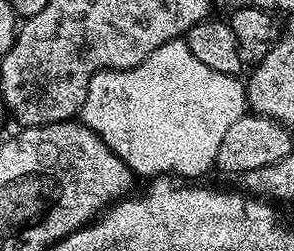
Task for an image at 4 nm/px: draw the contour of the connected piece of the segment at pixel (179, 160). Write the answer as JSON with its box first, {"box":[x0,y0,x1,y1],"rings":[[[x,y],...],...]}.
{"box":[79,37,247,181],"rings":[[[178,37],[170,39],[168,43],[159,45],[151,52],[142,63],[135,65],[126,71],[100,71],[91,77],[91,81],[87,85],[87,93],[85,100],[79,112],[80,122],[91,128],[102,141],[107,145],[107,149],[111,149],[111,153],[115,153],[115,157],[119,157],[129,166],[129,170],[134,176],[149,175],[148,177],[178,177],[182,175],[182,180],[197,181],[200,175],[205,175],[210,170],[214,170],[217,162],[217,154],[219,153],[219,144],[223,141],[223,136],[227,133],[227,128],[235,121],[239,121],[239,117],[243,117],[247,113],[247,104],[245,102],[245,83],[240,80],[237,75],[228,75],[227,73],[219,73],[215,69],[211,69],[208,65],[203,65],[203,61],[198,61],[192,55],[191,49],[187,49],[184,38]]]}

